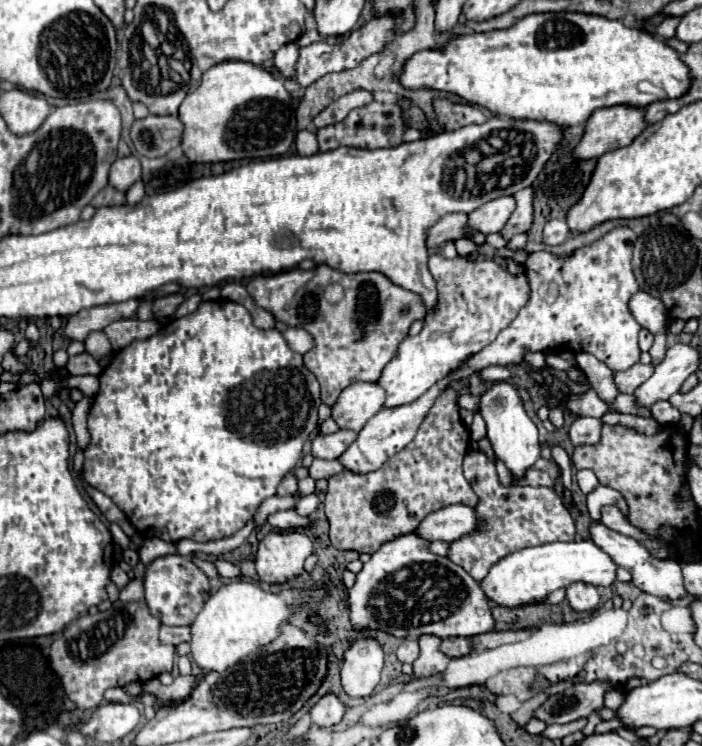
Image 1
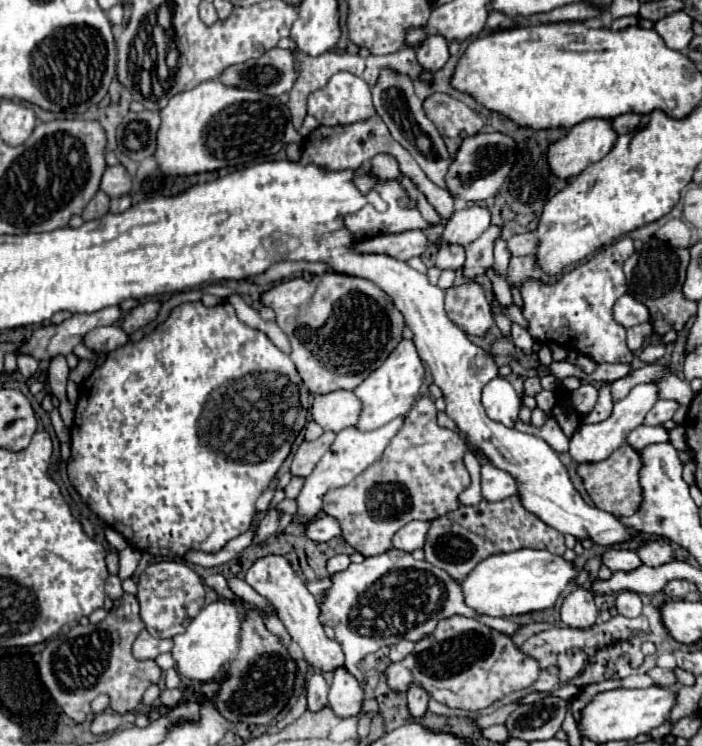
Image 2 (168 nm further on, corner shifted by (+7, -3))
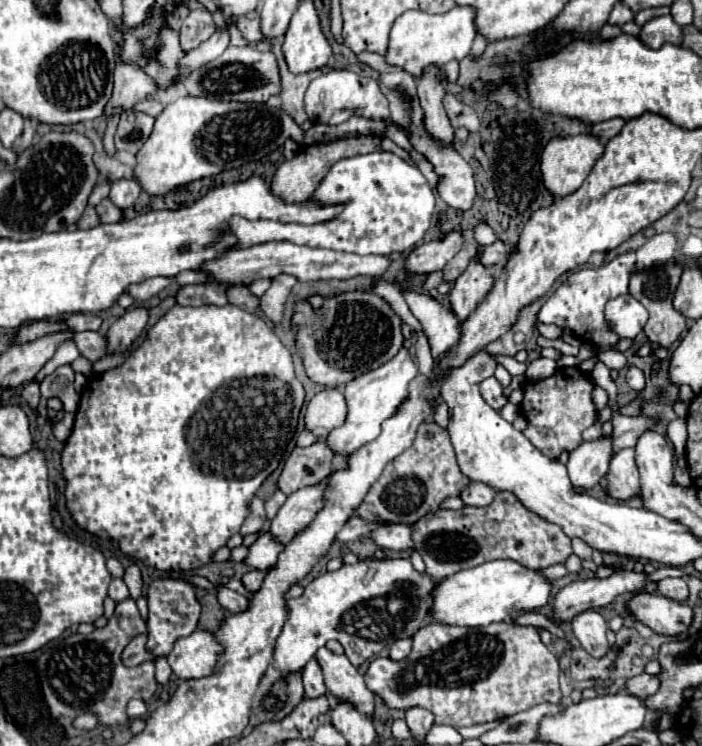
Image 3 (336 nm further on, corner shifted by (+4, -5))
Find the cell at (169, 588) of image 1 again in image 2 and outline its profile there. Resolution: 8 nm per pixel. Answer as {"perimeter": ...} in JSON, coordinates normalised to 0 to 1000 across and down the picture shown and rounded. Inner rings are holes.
{"perimeter":[[[241,749],[212,757],[195,782],[195,803],[201,811],[201,830],[215,851],[249,854],[264,846],[281,819],[289,814],[292,787],[286,773],[258,749]]]}

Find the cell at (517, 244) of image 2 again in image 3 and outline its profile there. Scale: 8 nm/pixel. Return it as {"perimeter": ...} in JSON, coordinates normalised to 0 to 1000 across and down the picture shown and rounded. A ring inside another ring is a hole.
{"perimeter":[[[704,323],[695,331],[684,331],[678,339],[684,345],[684,353],[692,355],[692,358],[704,355],[704,353],[721,353],[724,345],[726,345],[726,339],[724,339],[724,334],[715,323]]]}

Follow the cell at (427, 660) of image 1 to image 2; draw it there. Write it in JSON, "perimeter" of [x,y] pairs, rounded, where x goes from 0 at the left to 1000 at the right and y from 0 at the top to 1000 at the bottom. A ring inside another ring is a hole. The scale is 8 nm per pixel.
{"perimeter":[[[585,916],[583,924],[580,924],[580,940],[583,940],[583,956],[591,961],[591,964],[600,964],[608,953],[608,940],[611,940],[611,929],[594,918],[594,916]]]}

